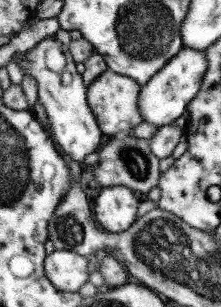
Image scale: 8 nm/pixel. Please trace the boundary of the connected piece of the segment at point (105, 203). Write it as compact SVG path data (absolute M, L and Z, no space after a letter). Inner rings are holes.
M122 186L101 188L94 198L94 220L108 233L120 233L134 223L139 200Z

